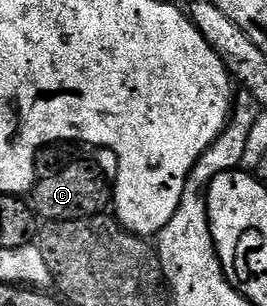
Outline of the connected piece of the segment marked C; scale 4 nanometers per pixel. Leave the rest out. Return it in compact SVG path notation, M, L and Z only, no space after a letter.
M86 144L44 146L35 157L33 209L40 219L47 222L95 218L112 205L118 175L117 156L104 146Z

